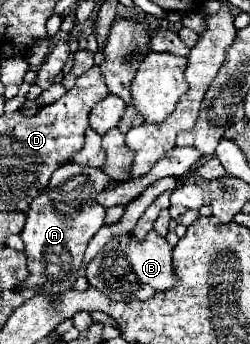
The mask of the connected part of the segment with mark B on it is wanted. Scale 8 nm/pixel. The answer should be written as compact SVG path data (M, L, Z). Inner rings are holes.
M154 230L148 232L146 240L142 244L132 242L128 234L120 238L112 238L96 258L86 268L86 278L90 286L96 286L102 294L106 294L112 300L132 302L132 300L148 300L152 294L174 288L180 278L172 268L172 246L166 238L158 236Z

